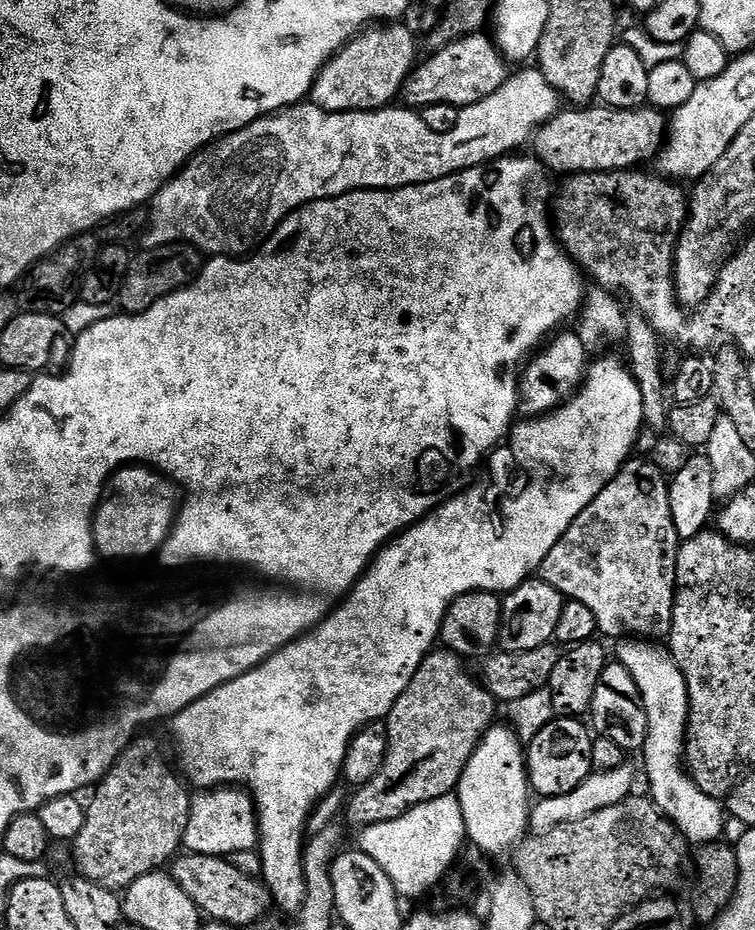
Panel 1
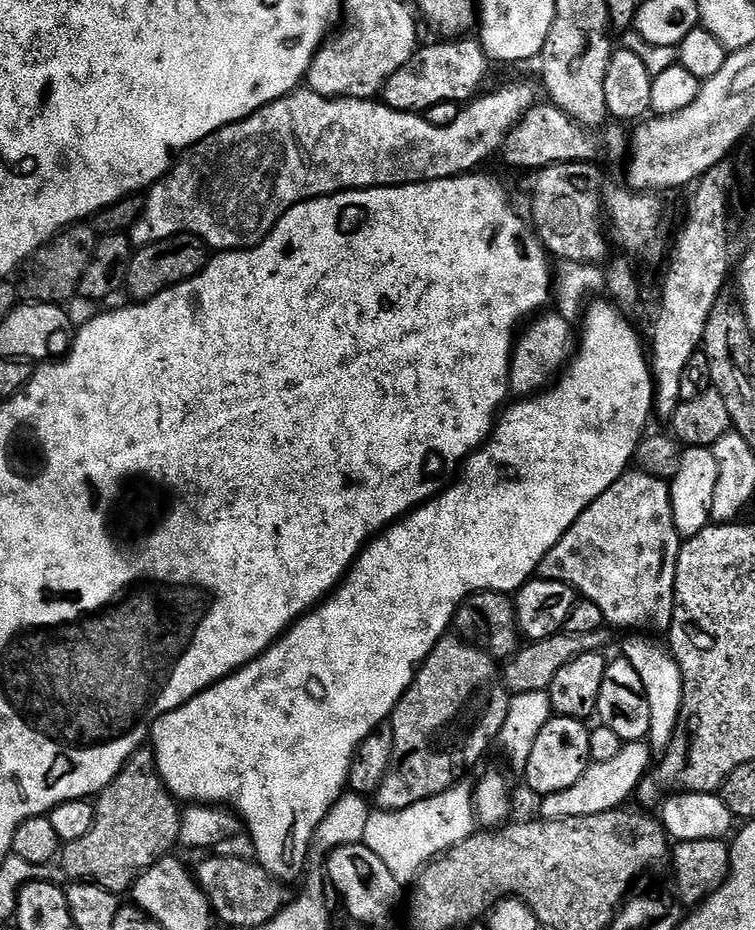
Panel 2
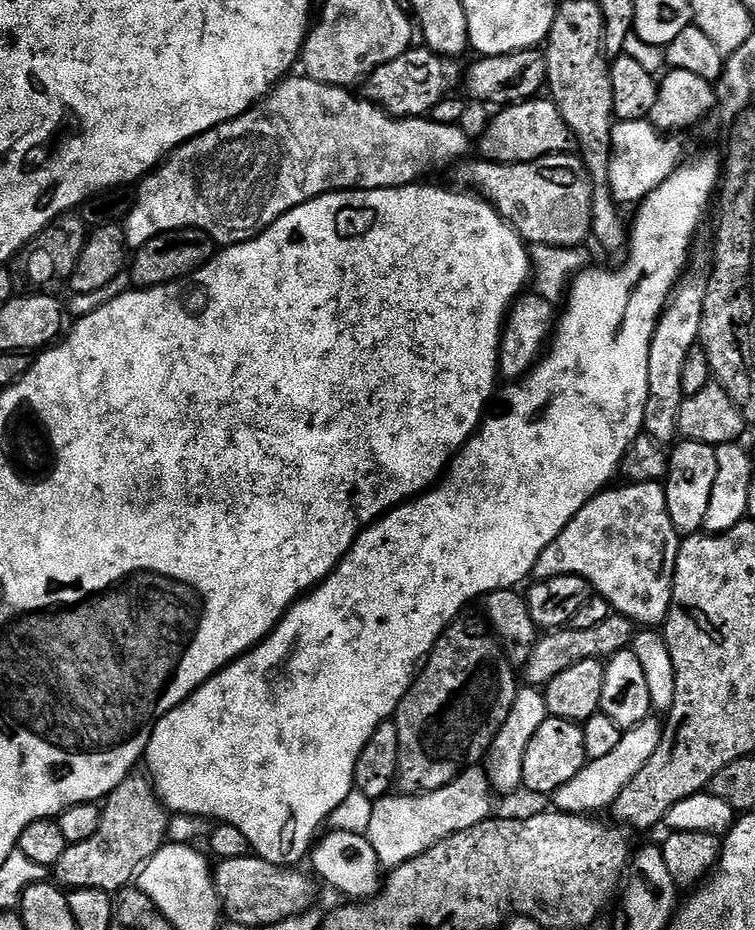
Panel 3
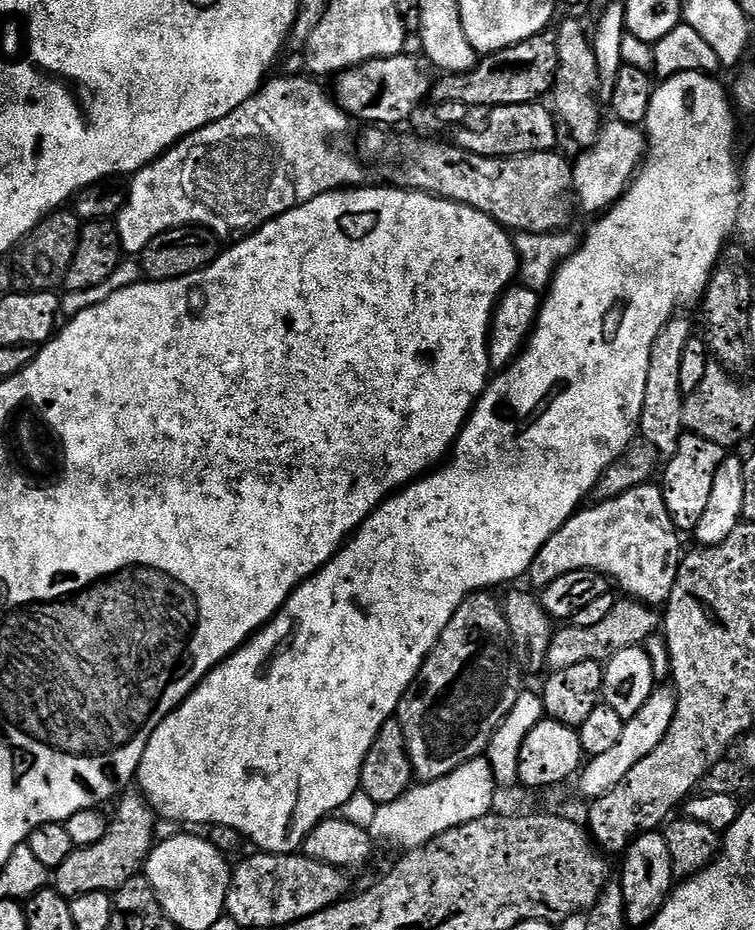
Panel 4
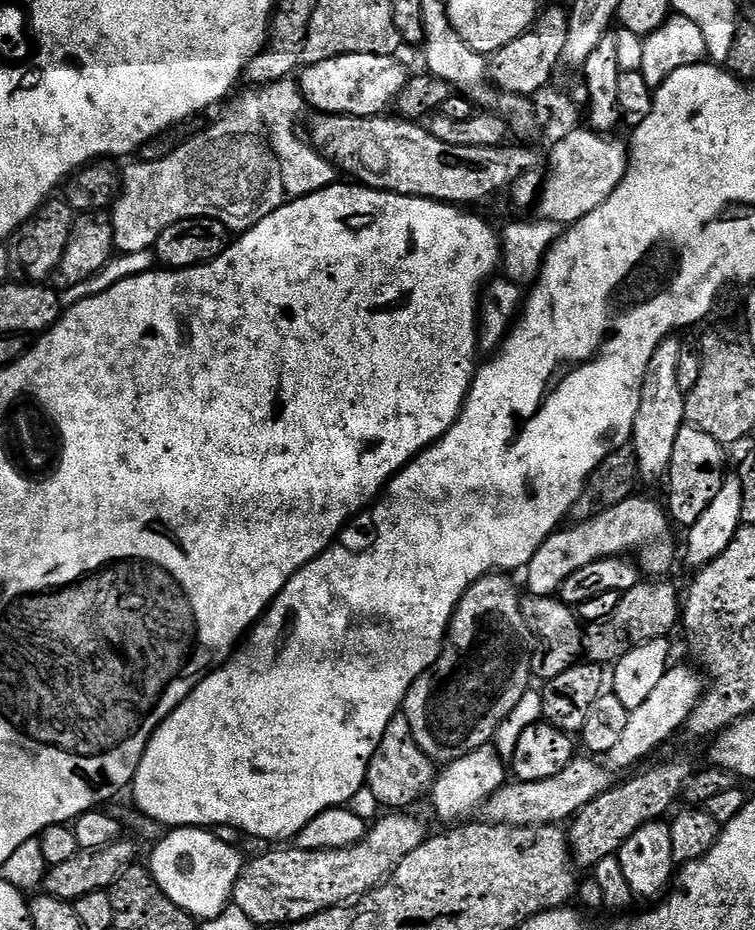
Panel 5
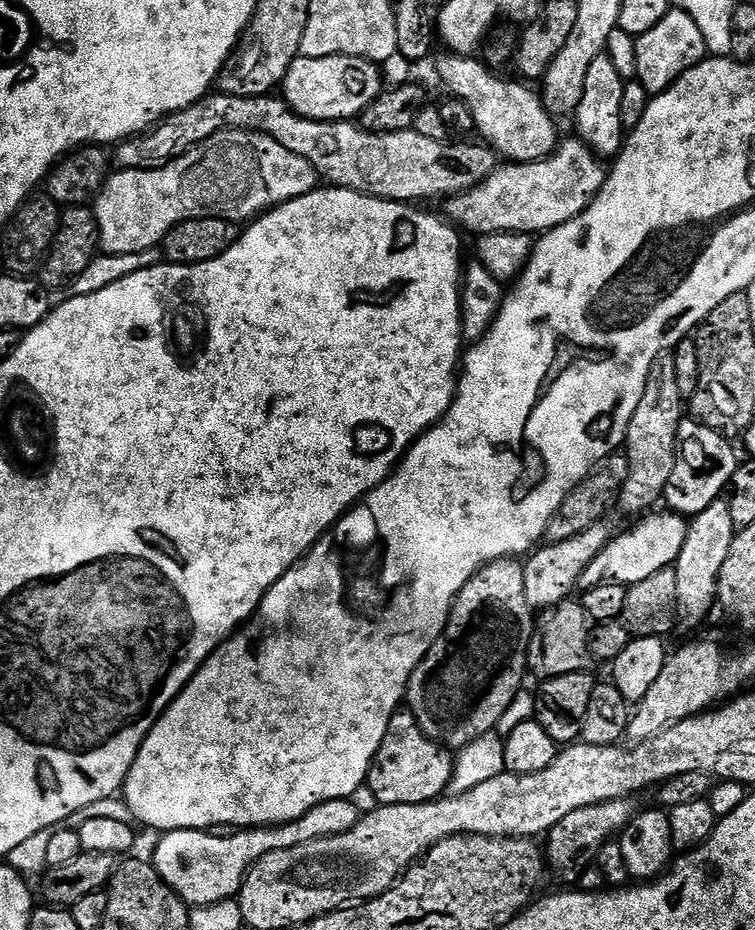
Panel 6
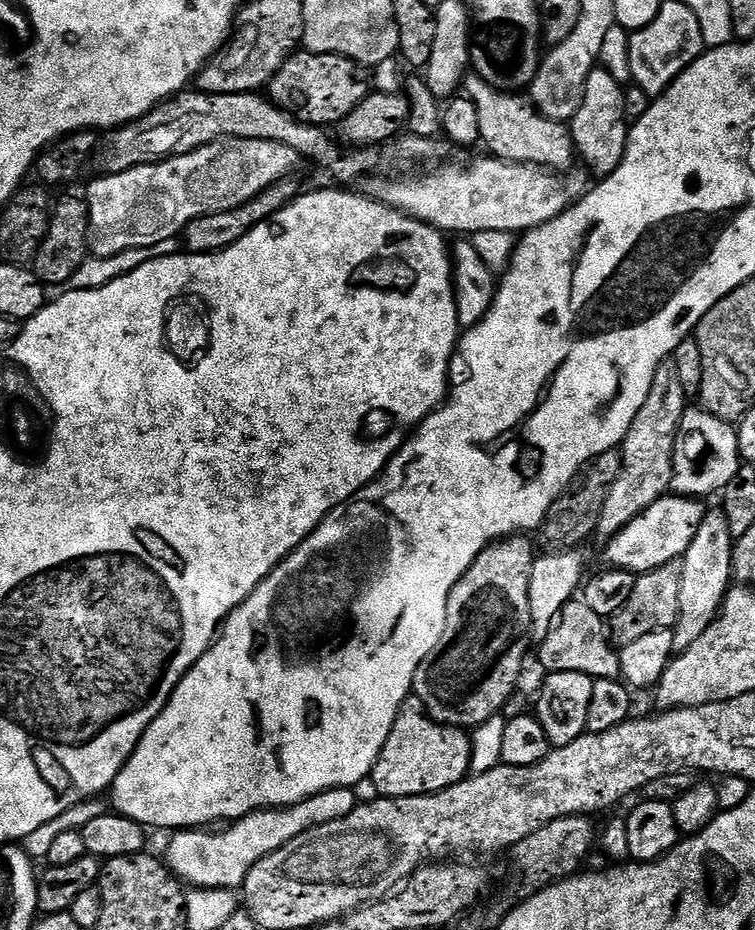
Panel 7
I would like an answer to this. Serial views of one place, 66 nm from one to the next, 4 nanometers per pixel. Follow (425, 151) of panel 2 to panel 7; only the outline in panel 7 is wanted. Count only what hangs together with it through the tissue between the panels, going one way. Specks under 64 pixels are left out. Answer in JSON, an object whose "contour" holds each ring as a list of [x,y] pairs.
{"contour":[[[229,136],[215,140],[181,156],[170,156],[158,164],[147,164],[126,170],[122,174],[97,175],[97,180],[88,188],[88,246],[92,256],[117,256],[135,248],[152,248],[167,240],[179,237],[194,218],[210,214],[222,214],[226,210],[240,208],[274,184],[291,177],[298,157],[290,146],[282,146],[273,140],[251,140]]]}

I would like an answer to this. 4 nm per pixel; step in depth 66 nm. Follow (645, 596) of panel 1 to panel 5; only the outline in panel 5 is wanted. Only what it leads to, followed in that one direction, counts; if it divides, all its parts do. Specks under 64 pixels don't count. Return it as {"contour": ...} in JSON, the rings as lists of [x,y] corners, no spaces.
{"contour":[[[633,494],[627,500],[618,502],[618,506],[602,510],[602,514],[594,518],[573,523],[573,528],[561,527],[547,536],[526,566],[527,591],[533,596],[552,596],[559,593],[562,582],[566,582],[570,574],[582,570],[582,566],[590,566],[608,556],[624,558],[632,554],[628,552],[640,552],[638,568],[645,577],[667,577],[676,560],[676,544],[672,541],[673,525],[661,505],[659,508],[654,501],[640,495]]]}

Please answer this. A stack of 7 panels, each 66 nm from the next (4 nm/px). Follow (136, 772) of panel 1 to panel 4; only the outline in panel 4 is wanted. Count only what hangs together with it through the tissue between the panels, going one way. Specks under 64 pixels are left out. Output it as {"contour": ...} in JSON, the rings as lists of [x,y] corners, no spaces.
{"contour":[[[125,795],[115,805],[116,813],[111,813],[108,833],[106,838],[102,838],[102,842],[94,842],[94,846],[76,848],[70,854],[70,858],[66,858],[66,862],[62,862],[62,866],[58,866],[51,873],[51,887],[59,896],[71,898],[91,892],[115,893],[125,881],[145,867],[148,853],[154,847],[155,824],[158,817],[148,807],[143,795],[135,795]]]}

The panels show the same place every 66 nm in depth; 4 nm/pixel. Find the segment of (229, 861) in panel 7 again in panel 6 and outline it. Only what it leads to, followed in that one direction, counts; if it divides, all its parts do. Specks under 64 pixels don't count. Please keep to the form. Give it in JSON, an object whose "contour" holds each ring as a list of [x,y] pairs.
{"contour":[[[349,798],[322,802],[302,814],[302,818],[289,824],[278,824],[274,828],[236,830],[228,834],[232,836],[216,836],[220,834],[195,828],[179,828],[176,832],[166,832],[159,837],[154,863],[160,877],[180,895],[185,904],[221,904],[224,900],[239,897],[248,871],[266,854],[302,846],[302,842],[314,842],[318,838],[346,834],[346,830],[350,830],[360,821],[361,815]]]}

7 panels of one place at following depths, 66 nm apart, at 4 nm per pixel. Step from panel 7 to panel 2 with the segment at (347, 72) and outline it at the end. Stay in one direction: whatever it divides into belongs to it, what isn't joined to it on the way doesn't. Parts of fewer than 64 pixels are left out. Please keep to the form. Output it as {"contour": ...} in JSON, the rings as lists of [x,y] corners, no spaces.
{"contour":[[[448,38],[436,43],[440,44],[417,47],[410,62],[389,78],[382,93],[383,103],[399,112],[423,114],[430,106],[438,106],[438,102],[468,102],[481,91],[490,61],[479,39]]]}

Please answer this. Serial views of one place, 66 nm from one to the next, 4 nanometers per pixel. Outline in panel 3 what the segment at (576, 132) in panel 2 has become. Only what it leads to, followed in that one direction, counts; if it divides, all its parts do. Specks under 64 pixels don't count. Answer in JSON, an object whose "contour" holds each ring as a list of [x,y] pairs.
{"contour":[[[551,98],[523,100],[521,104],[501,107],[497,112],[500,113],[489,122],[488,129],[480,140],[479,155],[483,159],[495,164],[521,164],[534,162],[543,156],[573,151],[571,128],[563,120]]]}

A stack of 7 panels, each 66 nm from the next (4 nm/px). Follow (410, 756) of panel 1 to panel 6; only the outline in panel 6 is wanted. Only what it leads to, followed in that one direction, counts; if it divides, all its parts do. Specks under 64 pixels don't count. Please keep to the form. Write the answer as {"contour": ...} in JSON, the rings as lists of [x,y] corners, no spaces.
{"contour":[[[519,559],[494,560],[491,564],[481,568],[474,578],[470,578],[470,582],[466,582],[466,586],[462,586],[462,590],[452,604],[452,612],[448,615],[448,625],[444,627],[444,635],[438,637],[434,642],[434,646],[426,654],[426,658],[416,667],[414,674],[408,679],[408,690],[406,693],[407,707],[410,709],[413,718],[418,722],[418,726],[429,738],[449,750],[459,750],[467,746],[470,742],[474,742],[474,738],[482,738],[482,734],[493,731],[499,725],[502,714],[506,714],[506,706],[510,706],[510,702],[514,702],[514,698],[525,687],[524,672],[526,676],[526,673],[529,671],[528,645],[534,639],[532,615],[534,615],[534,609],[529,604],[528,595],[526,594],[524,564]]]}

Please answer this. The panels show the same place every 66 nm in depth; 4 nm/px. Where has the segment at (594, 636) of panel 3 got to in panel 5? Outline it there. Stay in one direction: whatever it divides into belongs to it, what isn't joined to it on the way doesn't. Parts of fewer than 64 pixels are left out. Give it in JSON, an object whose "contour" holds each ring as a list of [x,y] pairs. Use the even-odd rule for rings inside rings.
{"contour":[[[664,578],[657,579],[655,582],[641,582],[621,595],[618,606],[614,606],[611,616],[599,629],[599,631],[601,630],[601,645],[593,646],[592,656],[590,656],[591,663],[601,666],[607,665],[626,651],[625,646],[647,644],[649,640],[667,637],[667,632],[675,624],[677,627],[678,615],[682,610],[682,600],[678,595],[678,588],[676,592],[675,586],[667,584],[668,582]],[[616,636],[624,645],[616,644]]]}

